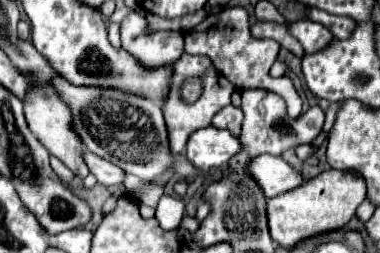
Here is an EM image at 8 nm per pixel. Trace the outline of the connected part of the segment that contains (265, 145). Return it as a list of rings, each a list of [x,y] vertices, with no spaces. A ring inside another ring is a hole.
[[[244,89],[242,91],[242,111],[244,111],[244,123],[242,123],[240,139],[242,139],[242,145],[246,145],[246,151],[234,157],[234,161],[228,165],[246,165],[246,161],[250,161],[250,157],[256,157],[258,153],[280,155],[288,149],[296,149],[298,145],[310,143],[312,137],[316,139],[322,133],[322,125],[324,125],[322,107],[314,105],[298,119],[292,119],[286,113],[284,99],[264,89]]]

